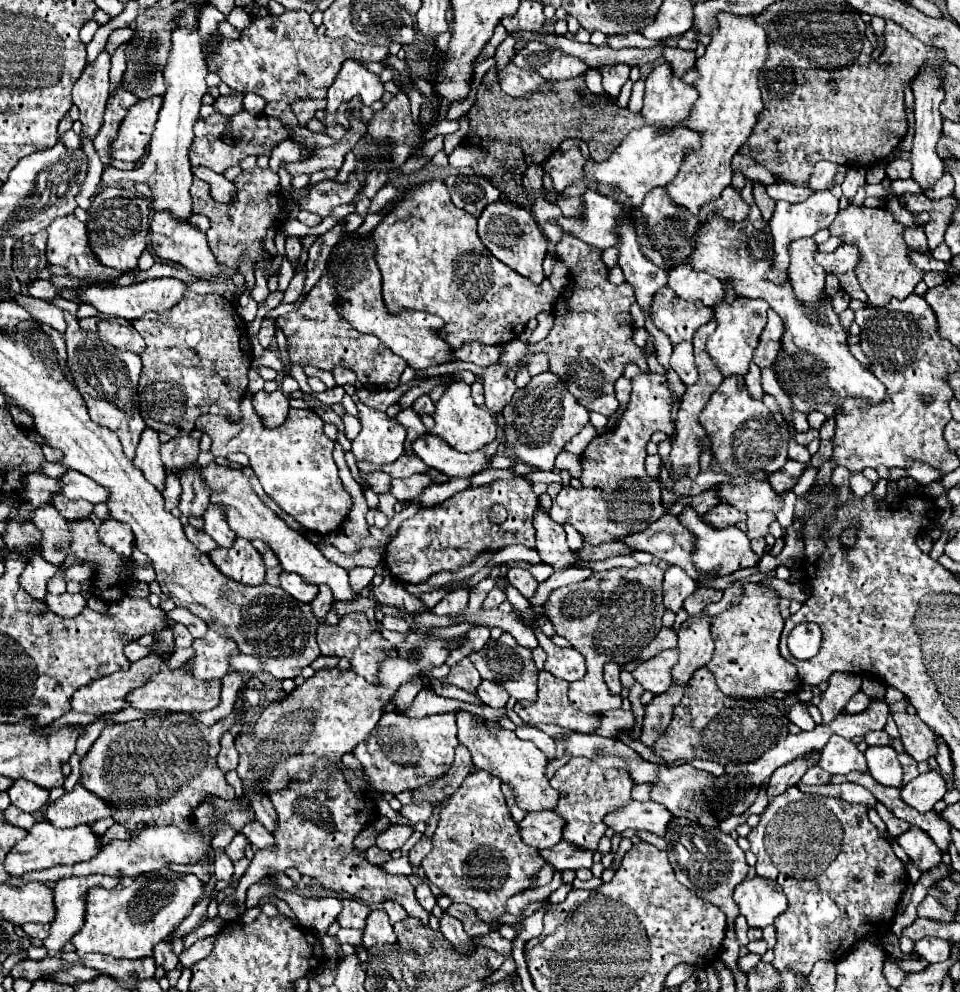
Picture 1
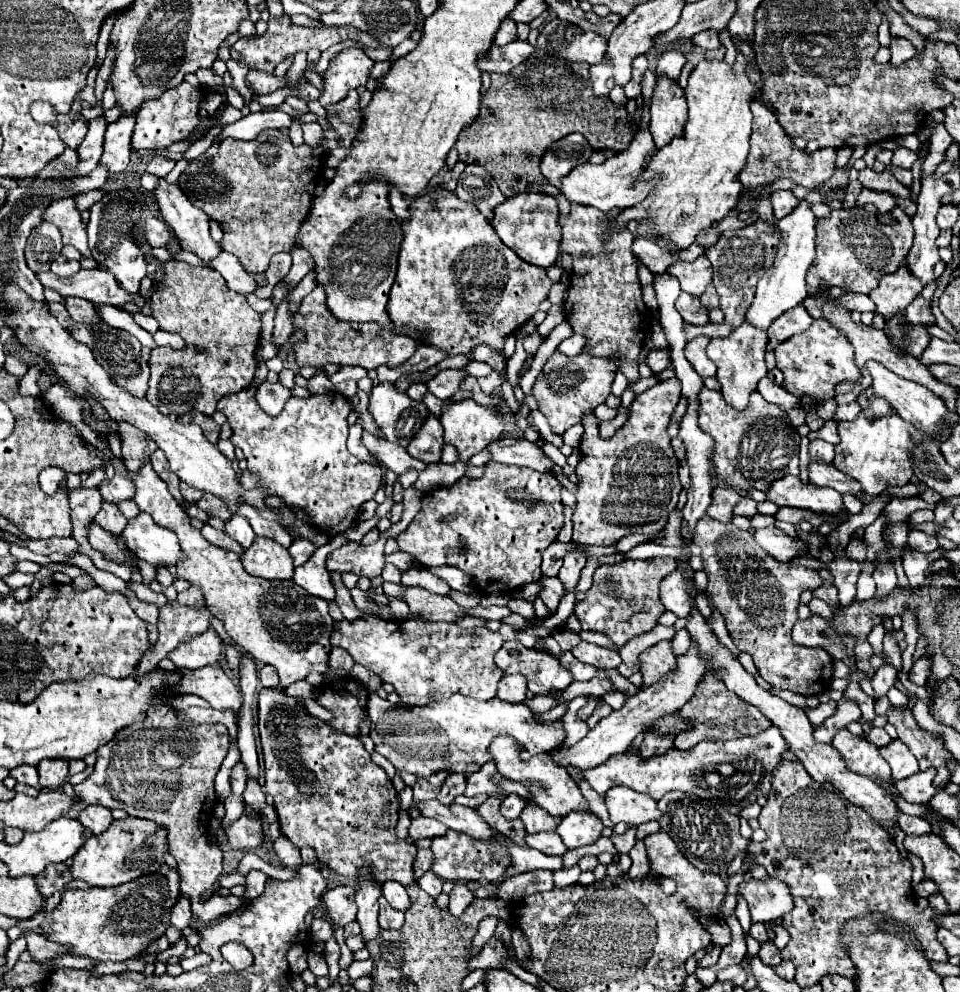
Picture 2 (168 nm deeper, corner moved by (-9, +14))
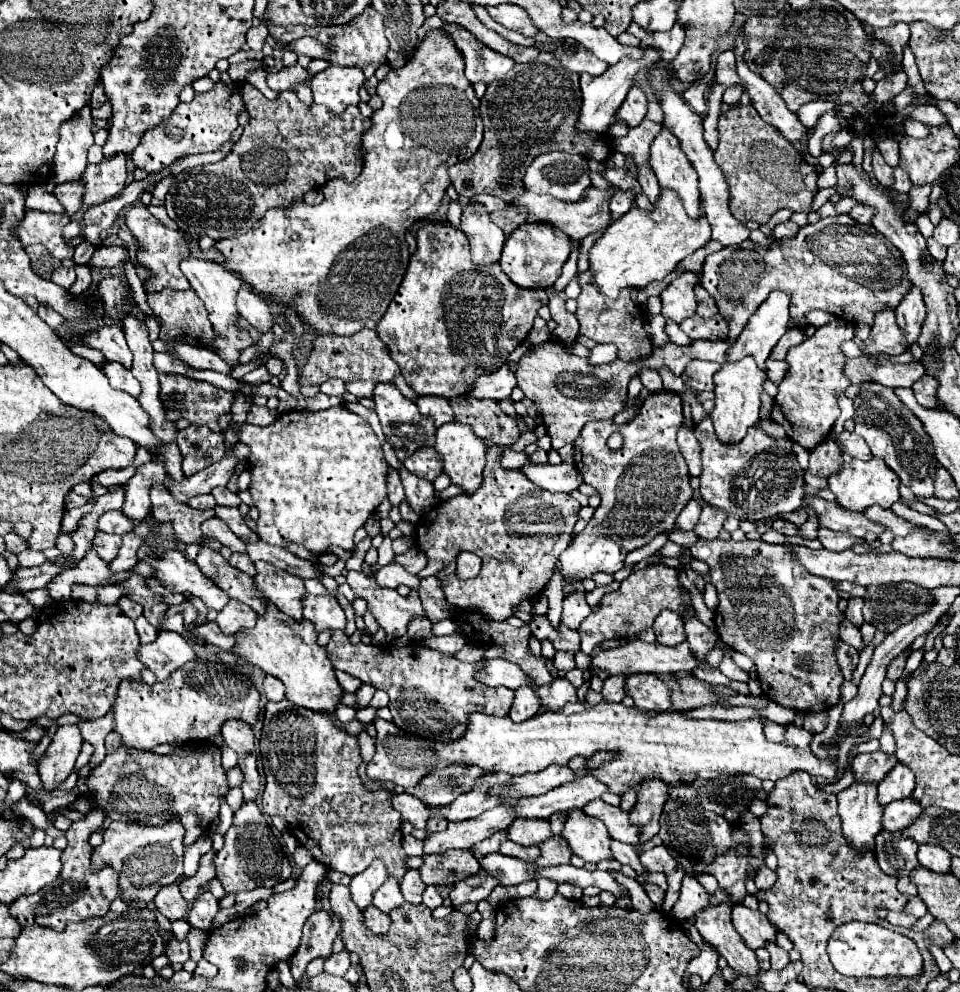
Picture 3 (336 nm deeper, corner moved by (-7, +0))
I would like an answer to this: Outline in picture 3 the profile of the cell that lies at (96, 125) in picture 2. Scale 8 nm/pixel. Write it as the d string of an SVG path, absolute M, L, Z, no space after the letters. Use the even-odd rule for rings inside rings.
M75 180L75 182L63 182L57 184L53 194L63 202L63 206L67 208L67 214L73 216L81 204L83 204L83 194L85 194L85 182L83 180Z

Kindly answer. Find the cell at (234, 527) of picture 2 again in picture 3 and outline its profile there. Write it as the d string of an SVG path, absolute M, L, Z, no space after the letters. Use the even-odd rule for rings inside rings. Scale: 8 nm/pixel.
M233 552L231 558L229 558L229 564L231 564L233 568L239 568L239 570L247 572L249 576L251 576L251 572L255 572L255 566L253 566L251 558L247 556L247 552Z

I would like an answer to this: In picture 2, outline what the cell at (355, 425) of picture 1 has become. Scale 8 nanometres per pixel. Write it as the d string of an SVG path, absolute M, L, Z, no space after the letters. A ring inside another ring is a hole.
M363 432L363 444L367 446L369 452L373 452L397 476L401 476L403 472L407 472L411 468L415 468L419 472L427 468L427 464L411 458L409 452L407 452L407 448L401 448L399 444L393 444L389 440L379 440L379 438L371 436L369 432Z

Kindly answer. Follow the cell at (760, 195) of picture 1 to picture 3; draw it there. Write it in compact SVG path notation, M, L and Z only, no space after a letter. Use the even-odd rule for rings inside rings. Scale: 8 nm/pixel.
M787 220L787 222L781 222L781 224L777 224L775 226L775 230L773 230L773 238L793 238L795 234L797 234L797 230L799 230L799 226L795 224L795 222L791 222L791 220Z

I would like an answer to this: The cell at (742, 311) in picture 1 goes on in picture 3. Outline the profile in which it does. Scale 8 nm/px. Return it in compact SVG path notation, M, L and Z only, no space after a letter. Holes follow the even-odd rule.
M745 356L739 362L725 362L719 372L715 372L713 382L715 382L715 408L711 412L715 434L721 442L739 442L749 424L759 422L759 396L763 392L763 382L767 380L765 372L759 370L755 364L755 358Z

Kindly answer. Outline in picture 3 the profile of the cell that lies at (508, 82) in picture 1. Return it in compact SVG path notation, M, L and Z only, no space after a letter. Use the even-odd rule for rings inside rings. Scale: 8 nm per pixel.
M431 16L425 20L425 24L419 28L419 40L423 40L435 28L445 28L455 40L457 48L463 52L465 76L471 84L475 82L489 84L493 80L499 80L515 66L515 60L511 60L509 56L501 56L499 52L487 48L485 44L479 44L479 40L471 36L471 32L467 32L457 24L447 24L439 16Z

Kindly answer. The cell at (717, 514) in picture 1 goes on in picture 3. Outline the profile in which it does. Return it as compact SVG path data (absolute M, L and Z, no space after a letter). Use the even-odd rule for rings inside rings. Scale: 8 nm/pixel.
M705 504L701 518L693 530L697 536L701 536L705 540L715 540L719 536L719 532L723 530L725 518L727 518L725 512L719 512L719 508L711 508L709 504Z

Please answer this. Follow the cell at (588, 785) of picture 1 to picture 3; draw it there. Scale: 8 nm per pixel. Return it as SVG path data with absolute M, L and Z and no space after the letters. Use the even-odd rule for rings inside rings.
M553 836L551 840L545 840L543 844L539 844L541 848L541 856L537 862L531 864L531 868L535 866L559 866L559 864L569 864L573 858L573 850L567 844L567 840Z

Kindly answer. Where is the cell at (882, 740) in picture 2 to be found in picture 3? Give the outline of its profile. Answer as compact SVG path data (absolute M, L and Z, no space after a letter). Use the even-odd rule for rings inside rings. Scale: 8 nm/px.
M877 750L871 754L859 754L853 760L853 772L855 772L855 778L859 780L879 782L885 776L885 772L893 768L895 762L897 762L895 756L885 754L883 750Z

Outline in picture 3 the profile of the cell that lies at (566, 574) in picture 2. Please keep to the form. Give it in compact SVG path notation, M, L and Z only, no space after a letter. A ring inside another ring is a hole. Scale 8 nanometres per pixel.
M575 590L575 592L569 592L567 598L563 600L563 618L561 622L567 624L569 628L577 630L581 620L585 620L589 616L589 604L585 602L585 594Z

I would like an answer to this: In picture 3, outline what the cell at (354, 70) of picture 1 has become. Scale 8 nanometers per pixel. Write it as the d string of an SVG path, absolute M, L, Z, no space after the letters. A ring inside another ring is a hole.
M329 66L313 76L313 102L327 106L329 112L343 112L351 104L359 104L359 88L365 76L355 66Z

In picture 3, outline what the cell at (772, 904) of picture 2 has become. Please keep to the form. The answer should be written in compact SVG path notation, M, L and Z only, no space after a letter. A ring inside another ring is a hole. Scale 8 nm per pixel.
M735 904L731 918L735 930L741 934L741 938L751 950L765 946L767 940L775 940L777 934L775 928L769 924L767 916L761 914L759 910L749 910L743 904Z

